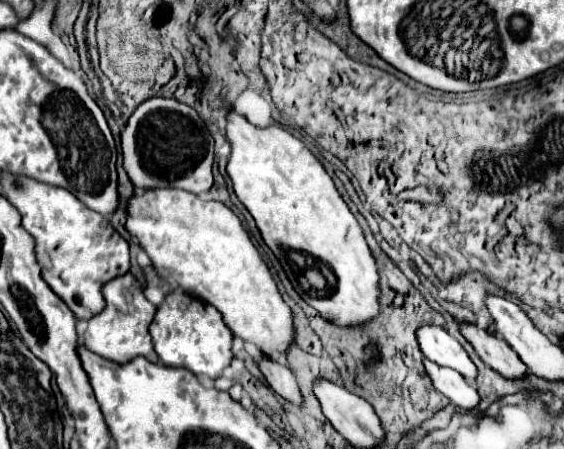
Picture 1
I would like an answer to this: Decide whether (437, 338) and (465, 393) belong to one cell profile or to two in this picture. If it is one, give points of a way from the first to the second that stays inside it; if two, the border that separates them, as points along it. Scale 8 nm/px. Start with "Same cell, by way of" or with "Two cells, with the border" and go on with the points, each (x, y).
Two cells, with the border (425, 359), (446, 368), (453, 368), (462, 376), (465, 376), (466, 380), (475, 382)

